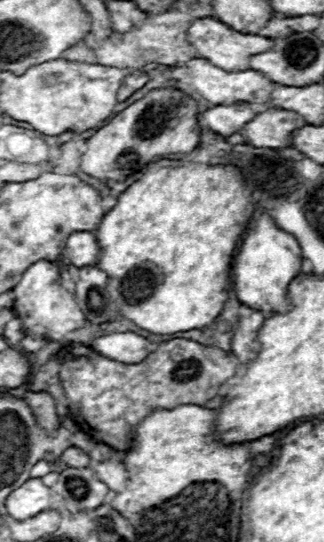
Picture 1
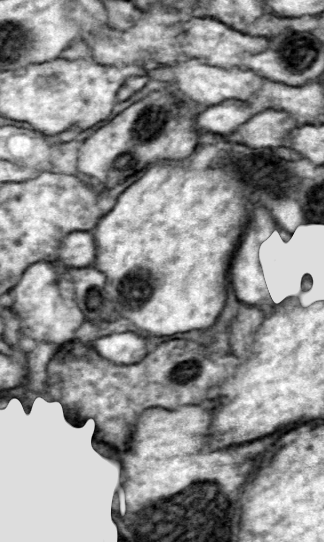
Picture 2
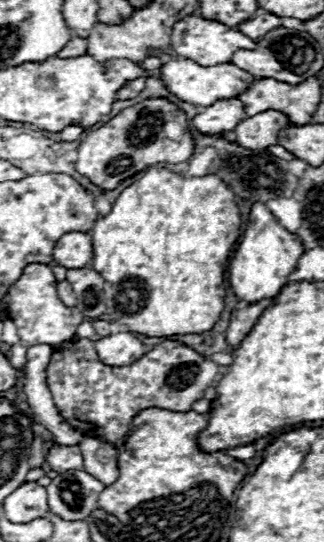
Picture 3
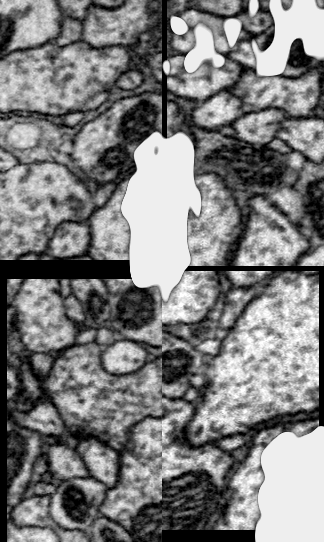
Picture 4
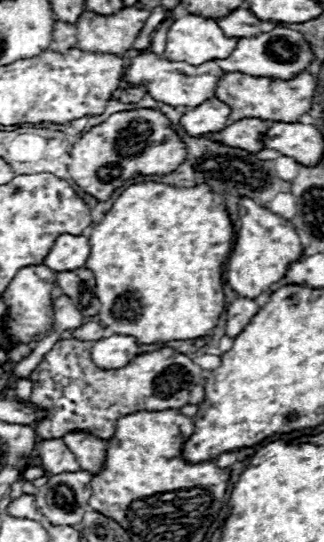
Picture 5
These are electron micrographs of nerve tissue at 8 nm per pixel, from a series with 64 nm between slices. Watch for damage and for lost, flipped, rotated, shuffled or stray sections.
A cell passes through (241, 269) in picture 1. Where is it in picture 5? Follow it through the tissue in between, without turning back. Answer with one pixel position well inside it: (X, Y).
(267, 245)

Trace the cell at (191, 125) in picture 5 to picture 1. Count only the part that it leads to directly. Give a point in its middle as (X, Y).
(231, 120)

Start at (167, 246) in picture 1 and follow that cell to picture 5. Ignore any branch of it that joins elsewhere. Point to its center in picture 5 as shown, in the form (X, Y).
(158, 255)

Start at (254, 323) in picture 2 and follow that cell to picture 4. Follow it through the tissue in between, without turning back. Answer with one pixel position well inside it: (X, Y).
(236, 303)

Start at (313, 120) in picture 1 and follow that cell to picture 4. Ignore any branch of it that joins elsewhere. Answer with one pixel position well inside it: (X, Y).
(299, 96)

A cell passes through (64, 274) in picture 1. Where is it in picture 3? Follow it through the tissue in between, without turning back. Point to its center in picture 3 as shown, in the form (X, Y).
(66, 293)

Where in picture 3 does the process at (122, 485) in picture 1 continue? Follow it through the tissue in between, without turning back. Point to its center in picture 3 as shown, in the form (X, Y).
(101, 459)

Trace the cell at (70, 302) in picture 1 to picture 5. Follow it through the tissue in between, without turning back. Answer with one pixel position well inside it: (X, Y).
(30, 308)

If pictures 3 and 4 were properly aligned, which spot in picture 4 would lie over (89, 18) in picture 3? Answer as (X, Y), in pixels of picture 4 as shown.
(89, 7)

